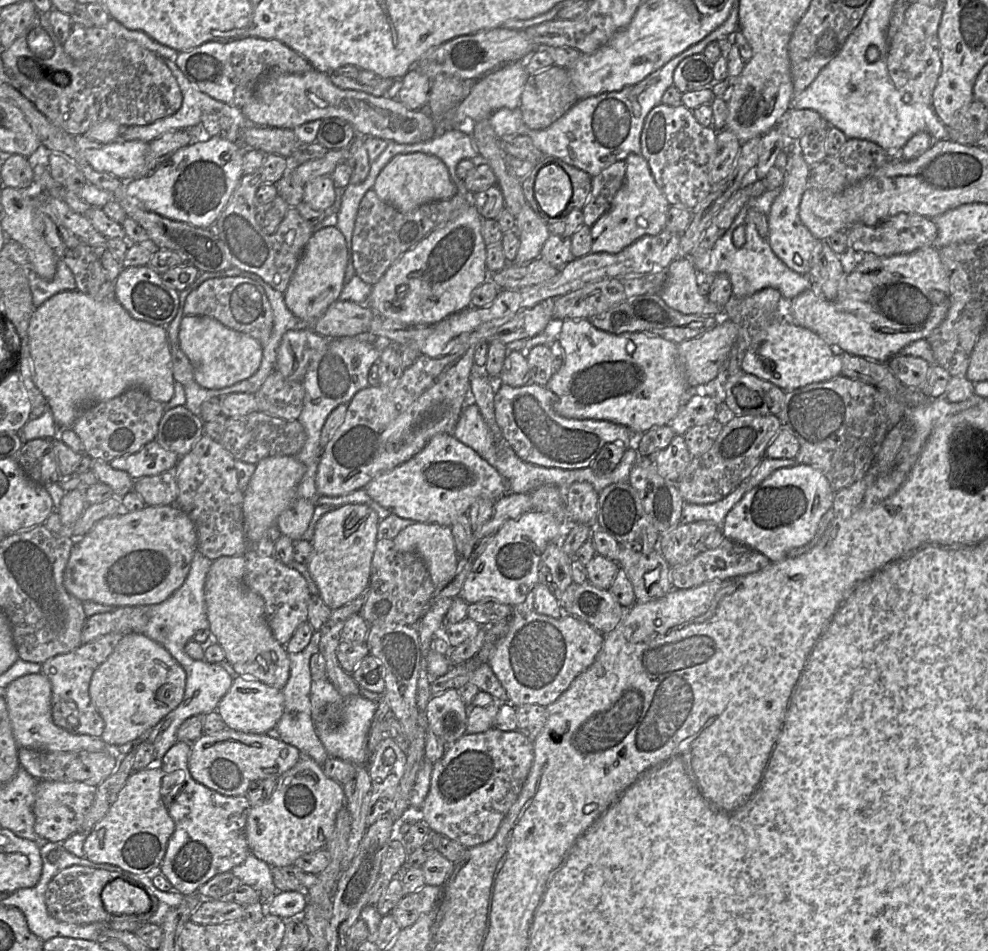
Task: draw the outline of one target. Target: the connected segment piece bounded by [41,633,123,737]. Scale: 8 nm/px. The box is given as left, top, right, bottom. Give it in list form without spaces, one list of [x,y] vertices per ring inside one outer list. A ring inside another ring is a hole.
[[[108,633],[91,642],[82,643],[68,653],[51,657],[41,664],[41,673],[49,679],[52,686],[52,707],[56,704],[62,704],[61,710],[63,712],[63,706],[67,701],[73,701],[76,704],[79,723],[73,727],[72,732],[94,737],[102,736],[105,723],[92,703],[89,686],[94,671],[109,657],[122,636],[121,633]]]

